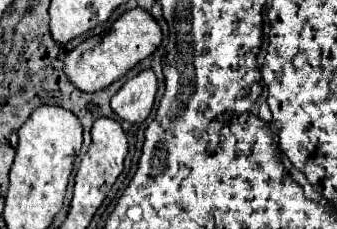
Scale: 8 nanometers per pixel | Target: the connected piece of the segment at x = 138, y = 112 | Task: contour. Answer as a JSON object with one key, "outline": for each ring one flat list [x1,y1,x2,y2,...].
{"outline":[[145,69,139,75,131,77,111,97,111,109,123,121,129,123,145,121,153,109,155,93,157,93,157,77,151,69]]}

